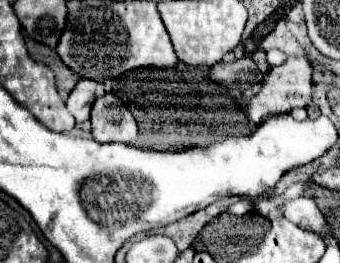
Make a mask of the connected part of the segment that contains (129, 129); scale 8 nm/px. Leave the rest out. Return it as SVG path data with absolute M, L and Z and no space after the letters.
M106 93L92 105L92 135L98 143L134 143L138 137L138 125L124 103Z

